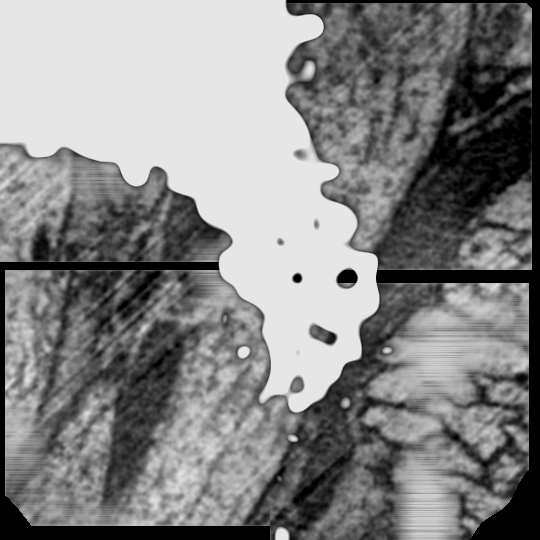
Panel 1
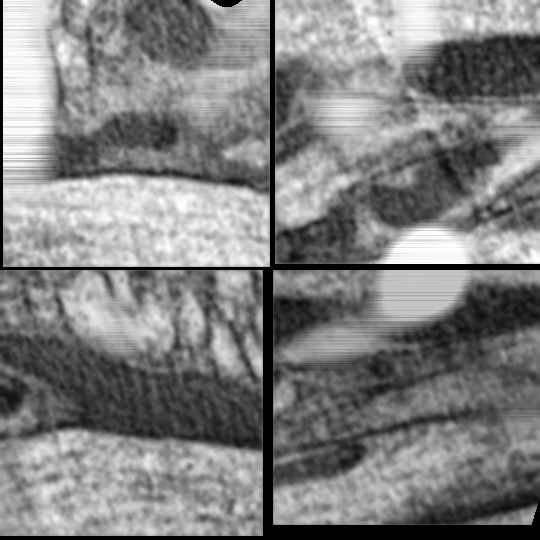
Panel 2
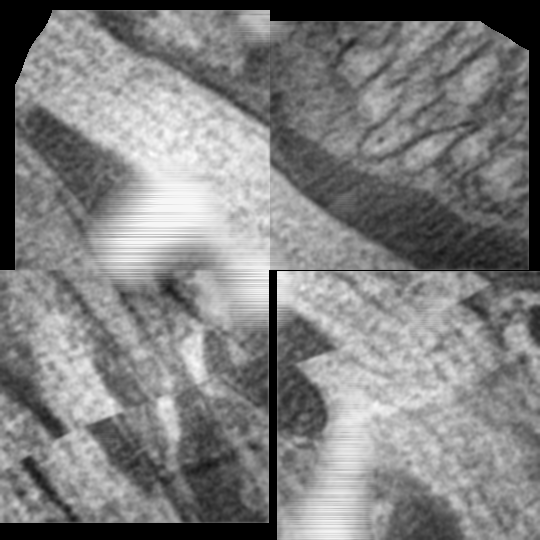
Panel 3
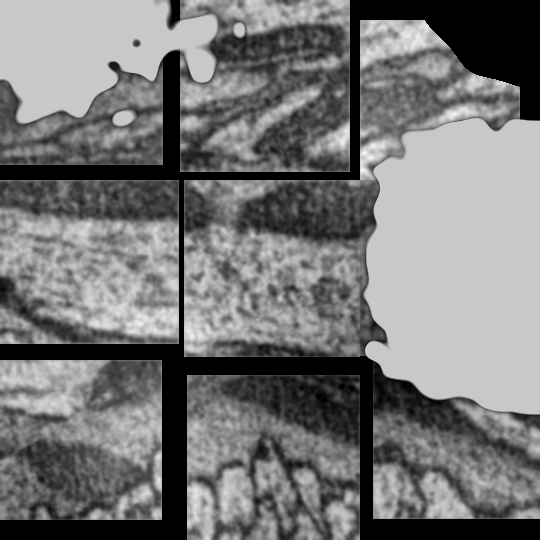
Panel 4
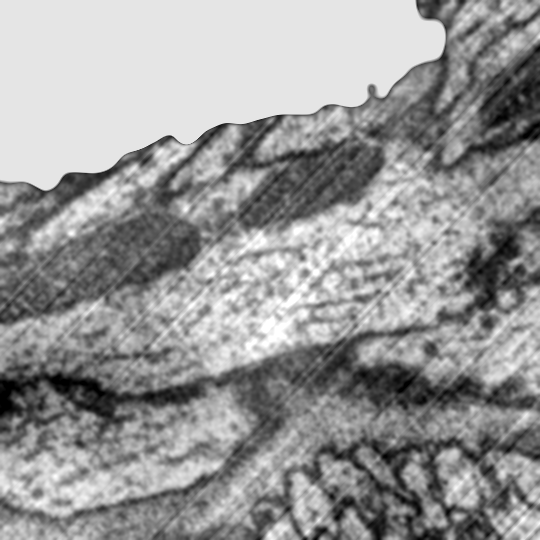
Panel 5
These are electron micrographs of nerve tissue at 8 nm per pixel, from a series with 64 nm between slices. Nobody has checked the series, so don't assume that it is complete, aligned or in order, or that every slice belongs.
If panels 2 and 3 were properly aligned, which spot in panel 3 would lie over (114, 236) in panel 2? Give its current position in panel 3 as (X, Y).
(233, 178)

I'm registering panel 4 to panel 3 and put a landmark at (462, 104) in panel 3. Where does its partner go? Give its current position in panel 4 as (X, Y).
(299, 534)

